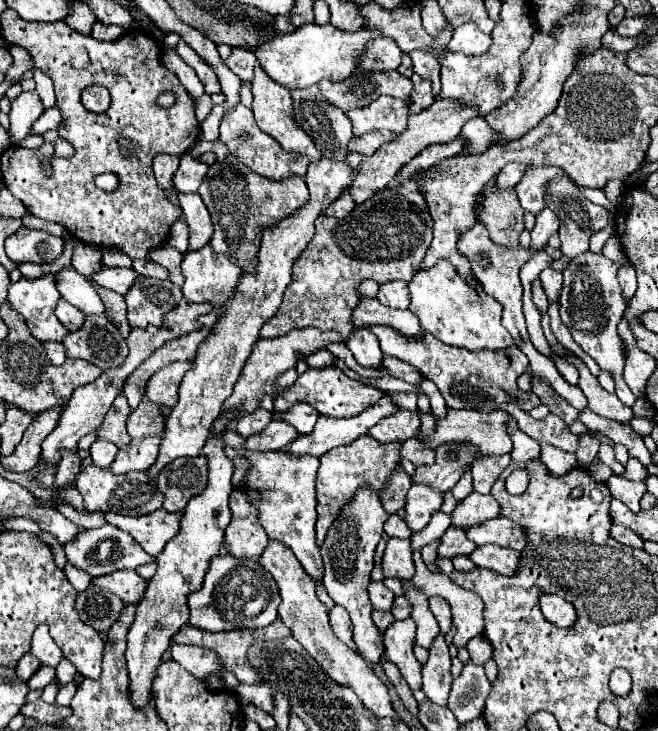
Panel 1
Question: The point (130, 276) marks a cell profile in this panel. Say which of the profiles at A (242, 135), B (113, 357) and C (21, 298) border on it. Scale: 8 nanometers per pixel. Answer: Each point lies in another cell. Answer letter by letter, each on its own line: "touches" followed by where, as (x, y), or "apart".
A: apart
B: apart
C: apart

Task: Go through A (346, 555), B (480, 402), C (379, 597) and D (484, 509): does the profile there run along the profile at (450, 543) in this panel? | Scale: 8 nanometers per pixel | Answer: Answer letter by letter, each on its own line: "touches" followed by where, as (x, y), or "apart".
A: apart
B: apart
C: apart
D: touches (457, 526)

